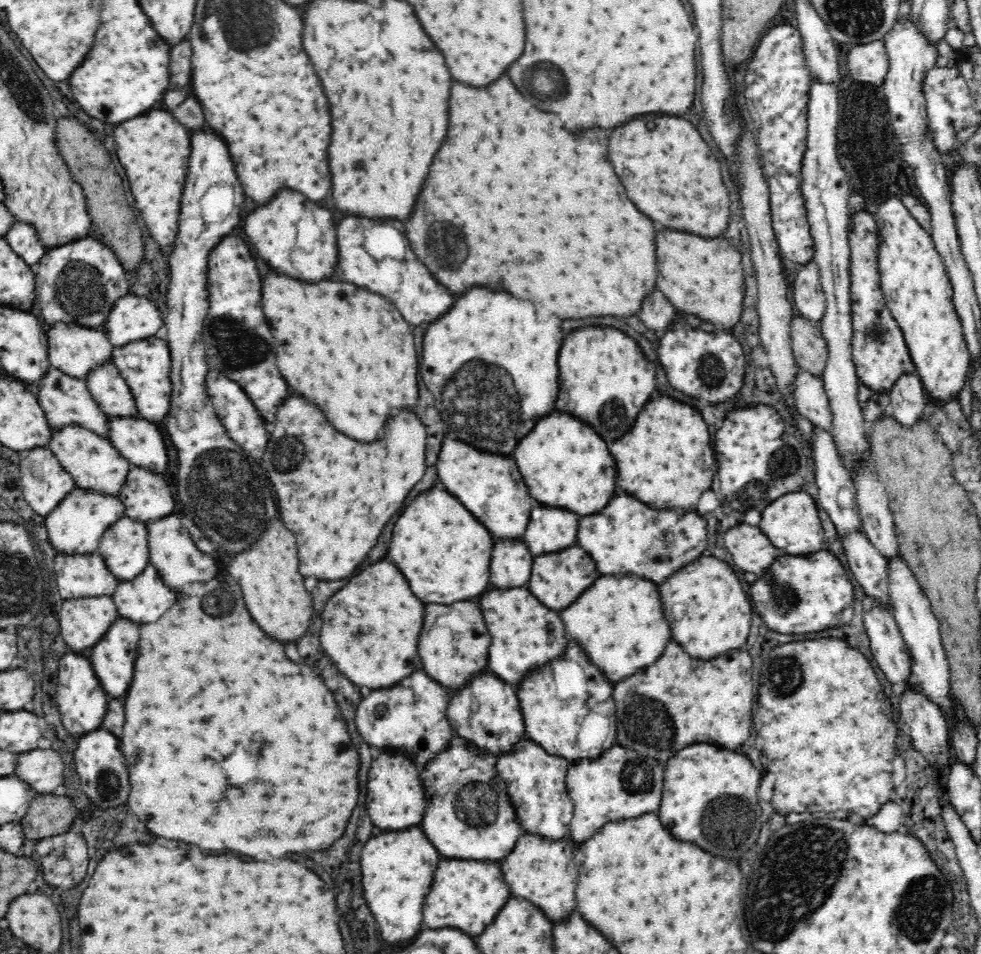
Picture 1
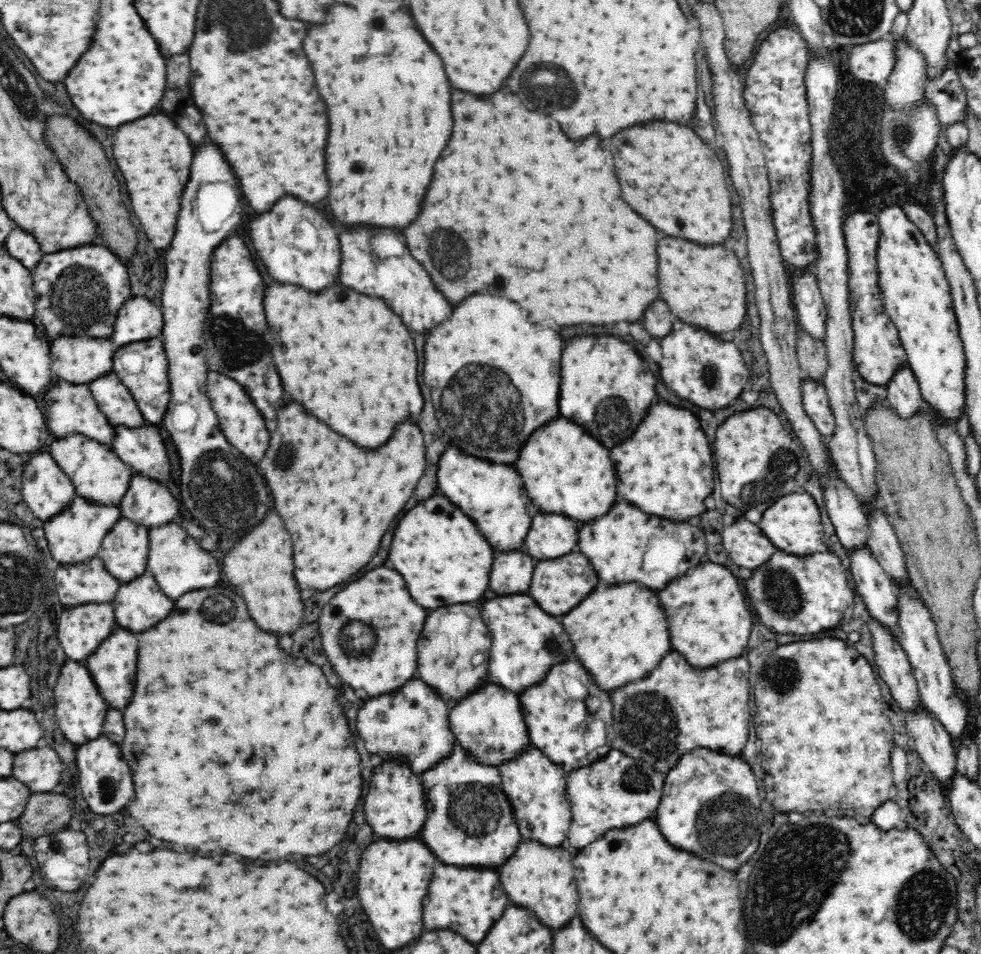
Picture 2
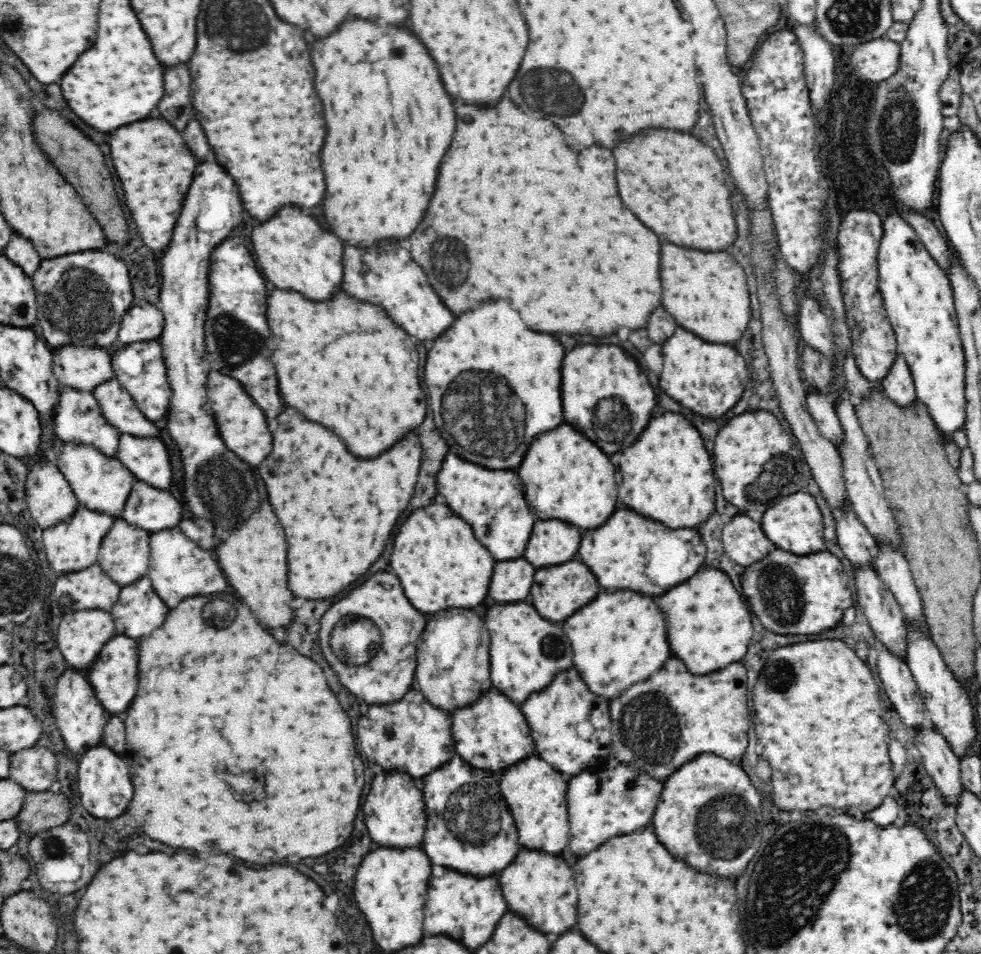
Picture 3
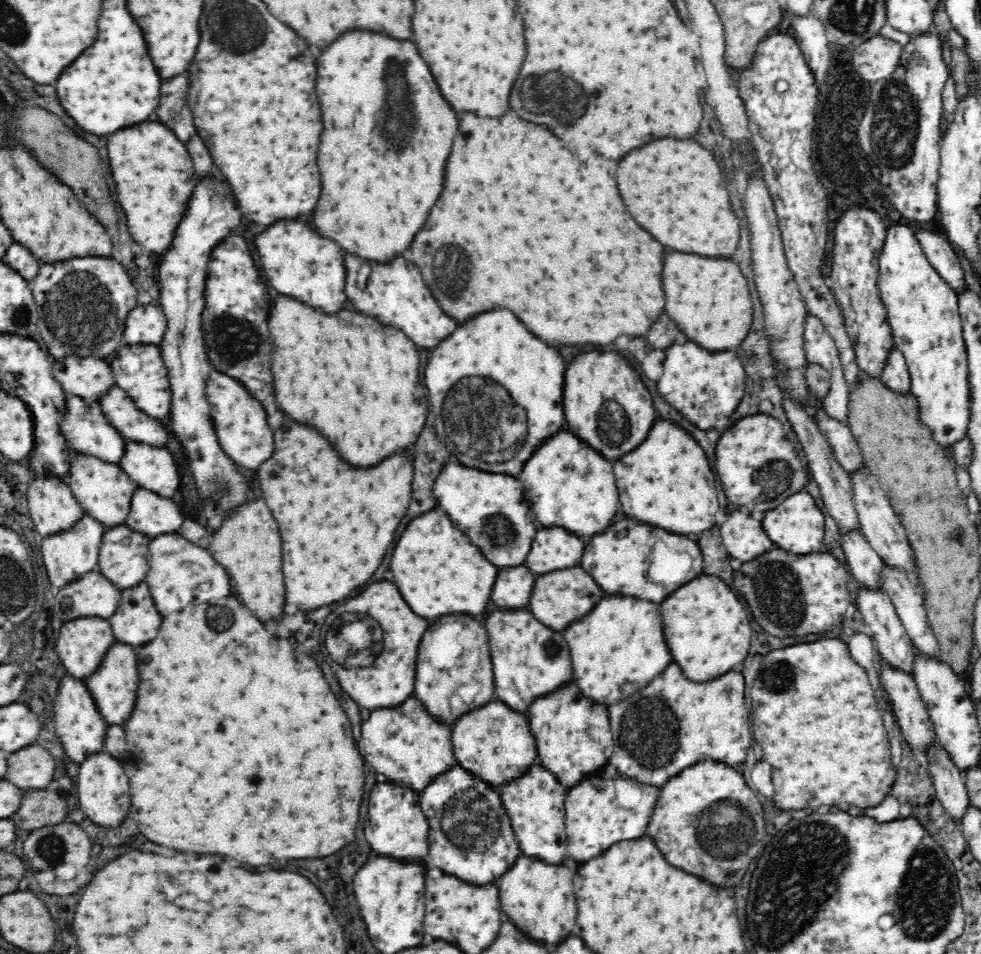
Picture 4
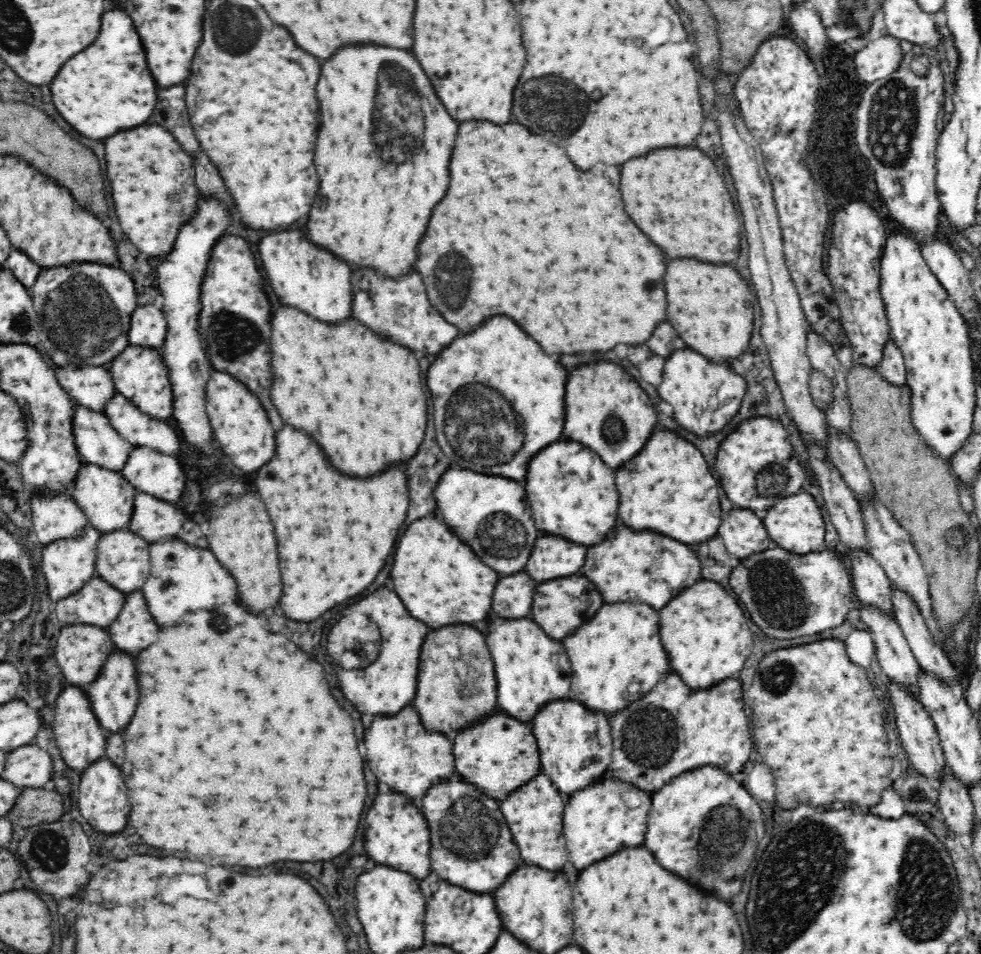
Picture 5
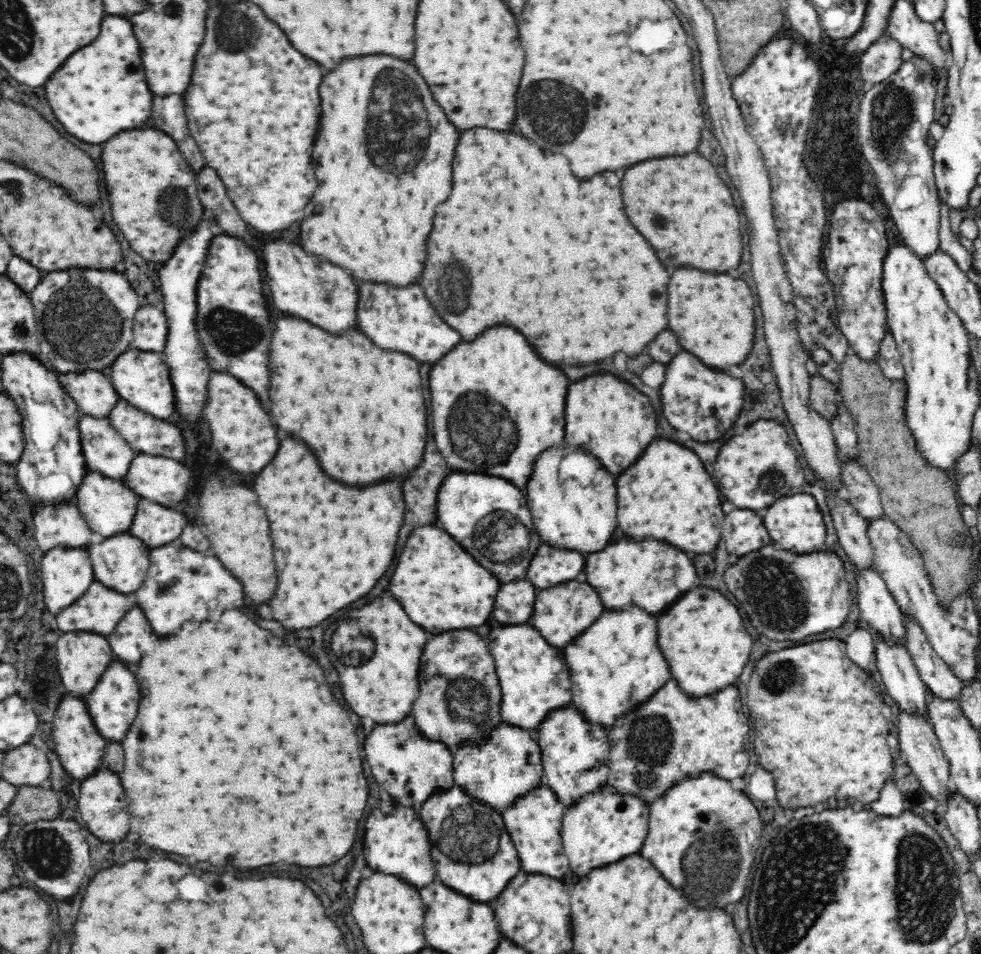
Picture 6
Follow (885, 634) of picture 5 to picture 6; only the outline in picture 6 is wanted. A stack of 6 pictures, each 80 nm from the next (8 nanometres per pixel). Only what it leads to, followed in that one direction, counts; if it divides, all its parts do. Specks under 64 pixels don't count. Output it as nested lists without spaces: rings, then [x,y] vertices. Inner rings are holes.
[[[875,635],[877,669],[887,693],[895,700],[902,712],[922,717],[929,722],[927,711],[929,692],[921,681],[920,673],[907,647],[888,645],[882,637]]]

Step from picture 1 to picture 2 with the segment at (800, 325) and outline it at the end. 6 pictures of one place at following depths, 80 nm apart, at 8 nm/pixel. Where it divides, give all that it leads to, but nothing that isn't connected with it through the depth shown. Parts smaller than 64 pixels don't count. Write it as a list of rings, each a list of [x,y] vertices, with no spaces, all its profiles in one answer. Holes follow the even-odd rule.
[[[798,329],[796,350],[804,378],[823,382],[828,368],[825,341],[818,341]]]

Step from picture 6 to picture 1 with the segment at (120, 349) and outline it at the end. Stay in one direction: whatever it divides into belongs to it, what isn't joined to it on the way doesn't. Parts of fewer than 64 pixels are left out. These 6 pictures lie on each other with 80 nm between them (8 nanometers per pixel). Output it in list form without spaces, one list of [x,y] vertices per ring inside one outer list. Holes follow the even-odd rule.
[[[88,237],[48,249],[34,267],[36,279],[35,314],[46,326],[58,323],[88,327],[104,332],[105,322],[114,303],[127,295],[127,270],[115,252],[102,241]]]

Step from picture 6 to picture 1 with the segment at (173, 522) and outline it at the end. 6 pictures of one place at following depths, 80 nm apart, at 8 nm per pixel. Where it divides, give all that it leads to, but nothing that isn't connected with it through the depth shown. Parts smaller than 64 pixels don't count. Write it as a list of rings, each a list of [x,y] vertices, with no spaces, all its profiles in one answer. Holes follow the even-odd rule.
[[[138,466],[131,467],[118,497],[124,503],[125,516],[144,524],[156,522],[168,515],[172,515],[176,504],[168,484],[164,482],[163,476]]]

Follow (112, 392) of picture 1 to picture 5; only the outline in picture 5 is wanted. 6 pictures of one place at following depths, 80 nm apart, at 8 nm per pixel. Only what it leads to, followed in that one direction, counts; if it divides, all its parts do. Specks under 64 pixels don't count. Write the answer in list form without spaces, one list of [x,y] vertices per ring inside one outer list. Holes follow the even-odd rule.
[[[114,393],[102,413],[133,448],[148,447],[162,454],[178,454],[180,436],[176,434],[176,430],[163,420],[144,414],[124,395]]]

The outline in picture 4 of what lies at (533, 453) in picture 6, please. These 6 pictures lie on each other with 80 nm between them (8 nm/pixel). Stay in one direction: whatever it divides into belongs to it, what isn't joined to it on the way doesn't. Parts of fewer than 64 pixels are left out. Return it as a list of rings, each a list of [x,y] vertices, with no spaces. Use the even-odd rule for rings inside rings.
[[[498,308],[478,314],[457,328],[448,340],[440,342],[426,366],[424,382],[432,414],[436,416],[434,428],[438,440],[464,466],[492,474],[518,476],[532,452],[564,426],[564,370],[564,358],[552,346],[546,346],[542,340],[532,336],[510,310]]]

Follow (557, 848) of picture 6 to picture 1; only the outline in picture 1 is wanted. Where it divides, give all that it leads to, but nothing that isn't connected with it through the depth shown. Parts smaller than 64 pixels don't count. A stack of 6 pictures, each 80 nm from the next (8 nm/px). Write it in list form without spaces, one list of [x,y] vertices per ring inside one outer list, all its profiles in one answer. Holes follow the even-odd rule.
[[[528,738],[515,744],[511,753],[497,758],[495,767],[507,786],[523,833],[560,840],[570,832],[574,811],[565,783],[569,765],[566,759],[546,753],[540,745]]]

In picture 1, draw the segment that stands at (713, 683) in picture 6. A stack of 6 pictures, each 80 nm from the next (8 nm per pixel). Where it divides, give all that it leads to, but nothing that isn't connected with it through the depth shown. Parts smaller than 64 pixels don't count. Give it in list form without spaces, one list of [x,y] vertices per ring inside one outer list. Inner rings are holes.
[[[704,555],[658,586],[672,638],[696,660],[710,662],[730,650],[742,648],[748,638],[752,604],[734,570],[736,568],[729,563]]]

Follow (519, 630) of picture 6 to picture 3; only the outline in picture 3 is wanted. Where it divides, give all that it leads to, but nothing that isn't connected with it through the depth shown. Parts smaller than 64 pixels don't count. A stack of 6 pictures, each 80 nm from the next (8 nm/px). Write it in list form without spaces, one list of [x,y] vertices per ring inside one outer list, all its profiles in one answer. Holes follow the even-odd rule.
[[[529,601],[517,602],[518,604],[506,604],[506,606],[498,605],[492,606],[486,614],[486,628],[490,630],[490,646],[489,646],[489,656],[491,662],[491,683],[494,689],[498,689],[500,693],[506,695],[508,699],[512,699],[512,702],[521,708],[524,701],[527,701],[536,691],[544,690],[544,686],[548,686],[552,682],[552,678],[556,678],[556,674],[560,670],[568,670],[572,668],[572,644],[568,642],[568,637],[564,634],[563,628],[560,625],[553,624],[553,622],[546,621],[538,615],[538,612],[531,606]]]

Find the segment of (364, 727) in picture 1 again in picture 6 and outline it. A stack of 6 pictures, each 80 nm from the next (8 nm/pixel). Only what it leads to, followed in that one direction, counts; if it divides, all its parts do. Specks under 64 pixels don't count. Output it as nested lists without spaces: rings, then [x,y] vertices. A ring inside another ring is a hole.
[[[413,716],[396,724],[379,724],[366,738],[366,762],[376,776],[376,782],[396,803],[417,811],[432,795],[456,786],[453,779],[453,754],[442,742],[430,741],[417,730]]]

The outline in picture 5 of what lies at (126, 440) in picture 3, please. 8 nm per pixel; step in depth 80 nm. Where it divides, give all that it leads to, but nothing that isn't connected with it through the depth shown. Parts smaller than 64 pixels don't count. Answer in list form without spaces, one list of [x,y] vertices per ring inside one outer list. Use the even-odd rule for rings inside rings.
[[[148,447],[133,448],[120,473],[138,492],[168,503],[176,503],[186,486],[178,458]]]

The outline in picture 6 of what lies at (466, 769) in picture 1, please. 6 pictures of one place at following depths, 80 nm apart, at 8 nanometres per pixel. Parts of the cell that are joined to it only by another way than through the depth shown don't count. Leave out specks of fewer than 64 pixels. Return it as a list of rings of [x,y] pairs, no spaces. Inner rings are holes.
[[[460,786],[432,795],[418,810],[418,815],[431,838],[431,857],[440,882],[474,902],[494,902],[521,871],[516,847],[502,815],[466,795]]]

